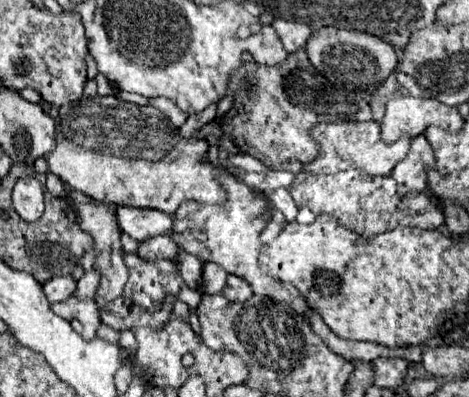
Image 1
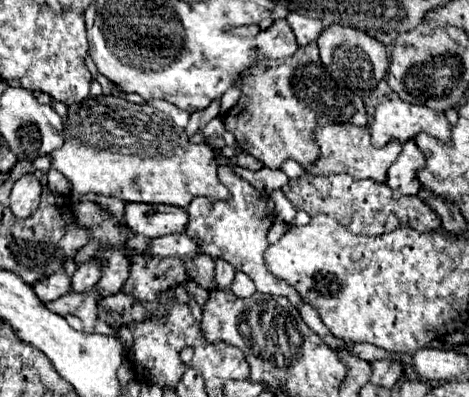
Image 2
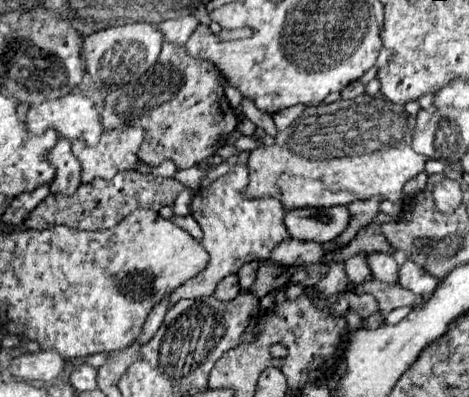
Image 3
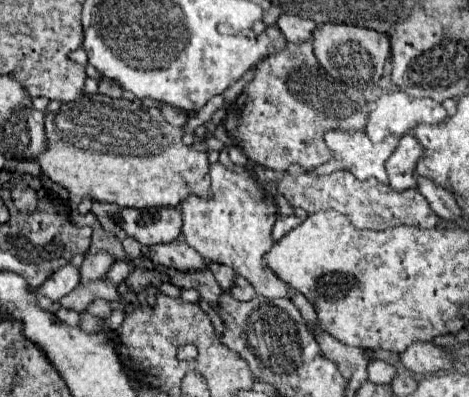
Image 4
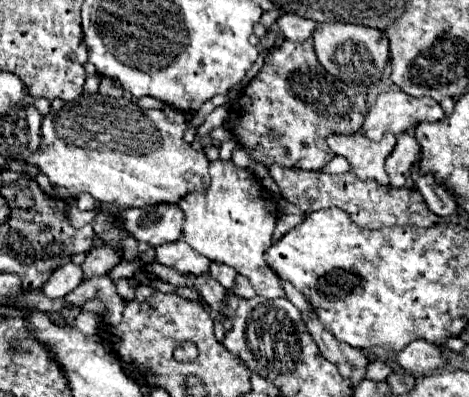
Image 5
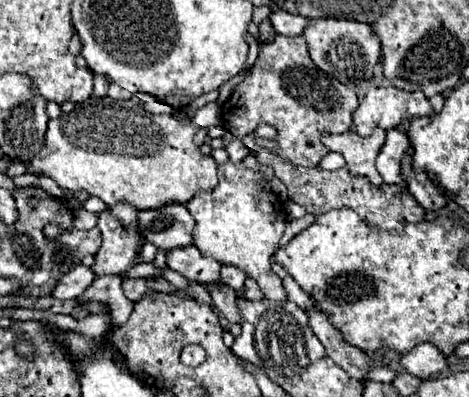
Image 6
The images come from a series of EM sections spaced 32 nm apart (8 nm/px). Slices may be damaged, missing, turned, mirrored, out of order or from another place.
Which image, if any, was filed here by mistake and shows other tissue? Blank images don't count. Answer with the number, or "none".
none

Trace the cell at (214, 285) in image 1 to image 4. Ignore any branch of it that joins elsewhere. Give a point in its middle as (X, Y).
(225, 276)

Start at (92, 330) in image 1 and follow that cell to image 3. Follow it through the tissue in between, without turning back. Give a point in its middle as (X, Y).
(390, 297)

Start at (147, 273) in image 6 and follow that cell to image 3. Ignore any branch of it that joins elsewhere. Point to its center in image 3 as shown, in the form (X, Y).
(355, 270)

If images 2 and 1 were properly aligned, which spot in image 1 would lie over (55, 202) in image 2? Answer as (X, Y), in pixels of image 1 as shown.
(58, 204)

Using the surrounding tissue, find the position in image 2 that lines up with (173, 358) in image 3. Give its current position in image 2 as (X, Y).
(284, 346)

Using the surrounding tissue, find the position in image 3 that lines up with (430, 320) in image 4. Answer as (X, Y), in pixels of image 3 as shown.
(38, 324)

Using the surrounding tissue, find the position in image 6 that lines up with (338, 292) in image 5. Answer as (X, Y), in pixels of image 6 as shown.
(346, 296)

